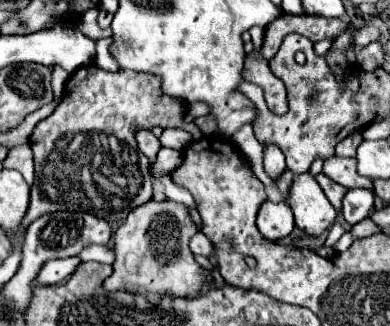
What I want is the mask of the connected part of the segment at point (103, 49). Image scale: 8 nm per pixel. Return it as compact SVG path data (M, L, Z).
M101 39L101 41L97 41L97 55L95 55L95 65L97 67L101 67L101 69L105 69L105 71L117 71L119 69L119 65L113 61L113 57L109 55L109 39Z

